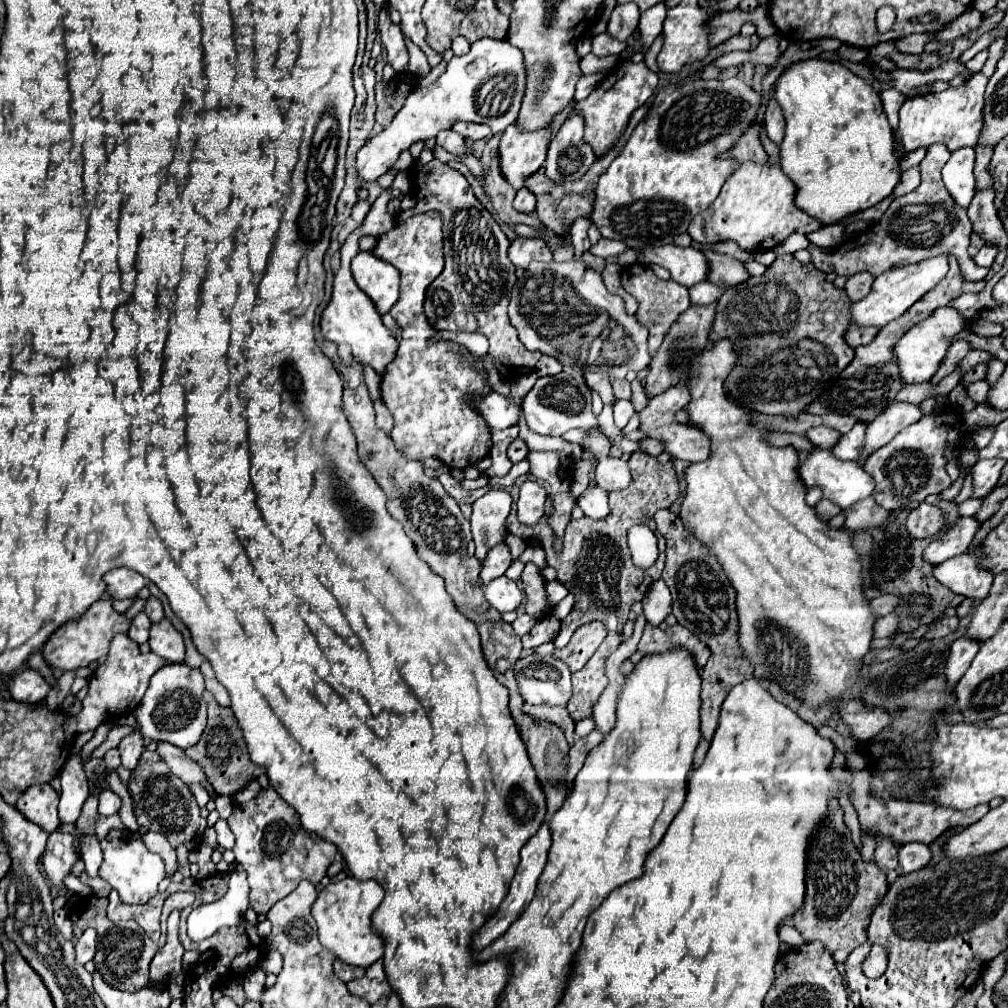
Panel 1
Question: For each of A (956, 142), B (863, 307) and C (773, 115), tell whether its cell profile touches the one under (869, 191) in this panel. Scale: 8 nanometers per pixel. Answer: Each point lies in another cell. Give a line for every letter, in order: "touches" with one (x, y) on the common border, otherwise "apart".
A: touches (893, 150)
B: apart
C: touches (783, 117)

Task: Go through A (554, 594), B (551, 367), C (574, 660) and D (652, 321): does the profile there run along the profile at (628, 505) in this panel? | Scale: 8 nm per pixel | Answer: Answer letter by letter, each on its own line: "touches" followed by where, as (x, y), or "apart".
A: touches (563, 585)
B: apart
C: touches (596, 649)
D: apart

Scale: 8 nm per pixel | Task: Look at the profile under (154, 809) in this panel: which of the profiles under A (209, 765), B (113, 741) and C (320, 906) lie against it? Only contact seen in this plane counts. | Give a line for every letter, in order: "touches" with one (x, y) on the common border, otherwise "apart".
A: apart
B: apart
C: apart

